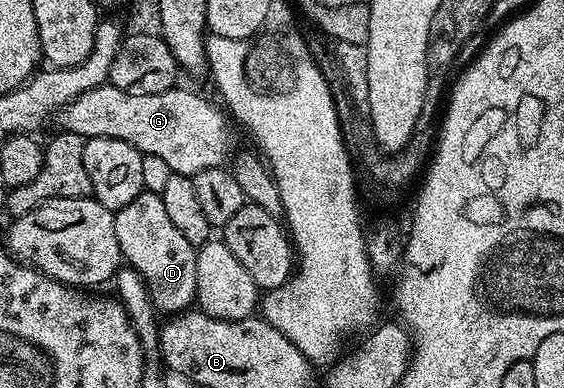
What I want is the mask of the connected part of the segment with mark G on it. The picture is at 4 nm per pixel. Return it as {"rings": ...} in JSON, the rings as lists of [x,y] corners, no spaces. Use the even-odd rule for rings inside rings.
{"rings":[[[111,85],[95,87],[70,101],[58,112],[60,131],[78,133],[84,139],[94,137],[118,137],[118,141],[126,141],[140,150],[141,155],[157,155],[170,165],[177,175],[196,175],[202,169],[214,169],[225,166],[229,162],[228,150],[232,147],[232,135],[228,132],[230,119],[219,106],[215,107],[208,99],[195,95],[192,91],[183,91],[177,85],[161,95],[135,95],[122,93],[122,89]]]}

